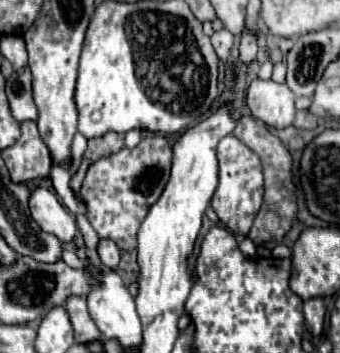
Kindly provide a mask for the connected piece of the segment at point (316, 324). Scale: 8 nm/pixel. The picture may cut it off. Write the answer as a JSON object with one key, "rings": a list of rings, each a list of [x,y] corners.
{"rings":[[[320,297],[308,299],[304,301],[304,319],[306,319],[306,329],[312,335],[320,335],[322,333],[322,325],[324,325],[324,301]]]}

